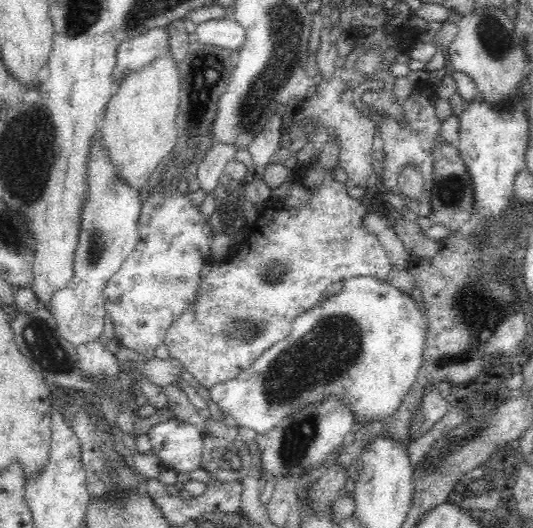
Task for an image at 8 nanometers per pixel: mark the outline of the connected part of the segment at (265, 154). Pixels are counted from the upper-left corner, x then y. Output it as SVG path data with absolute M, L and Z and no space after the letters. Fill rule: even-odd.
M274 114L266 124L266 127L252 140L248 149L253 159L253 166L265 165L270 161L272 155L279 149L281 141L281 129L283 122Z

